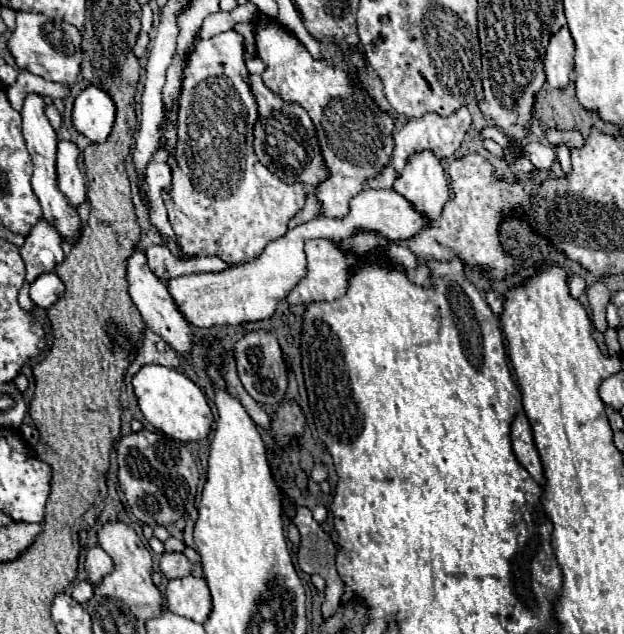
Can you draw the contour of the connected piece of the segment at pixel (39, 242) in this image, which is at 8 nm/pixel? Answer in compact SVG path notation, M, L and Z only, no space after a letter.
M40 218L38 224L32 228L32 232L26 236L24 246L20 248L20 256L26 264L28 284L32 284L40 274L54 272L56 264L64 260L62 240L60 232L56 232L56 226Z

